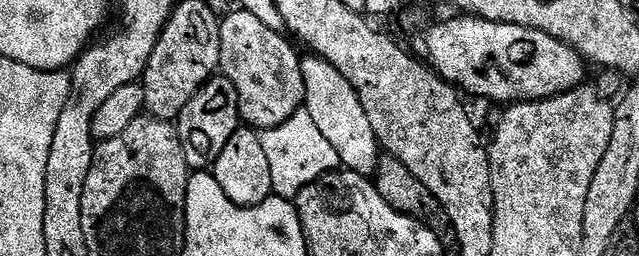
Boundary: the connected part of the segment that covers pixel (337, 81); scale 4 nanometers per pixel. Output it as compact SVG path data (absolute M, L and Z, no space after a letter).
M306 55L301 62L301 73L305 83L303 107L309 111L315 126L319 126L323 138L335 146L335 154L339 154L342 165L348 171L358 172L360 176L369 178L377 171L379 145L375 130L371 130L371 122L367 122L367 114L357 97L357 91L339 74L331 62L322 56Z

